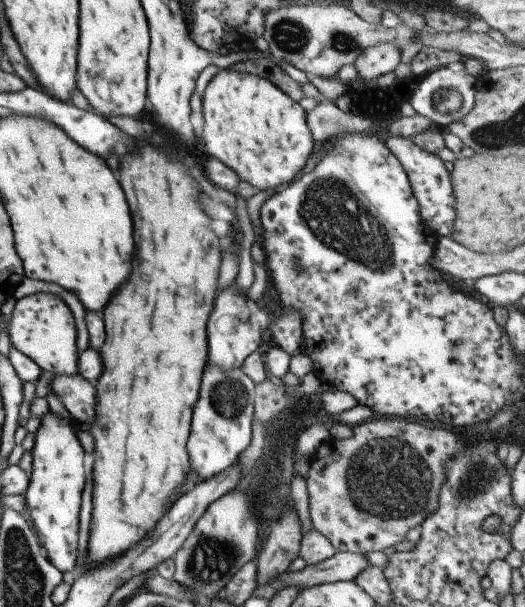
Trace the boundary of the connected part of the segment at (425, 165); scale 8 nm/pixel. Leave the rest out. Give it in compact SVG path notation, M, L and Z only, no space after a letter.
M397 136L388 137L383 143L388 152L396 156L404 169L404 174L408 178L412 194L418 202L420 218L424 224L432 228L440 236L448 236L452 232L452 222L454 222L454 197L452 194L449 172L444 169L442 161L424 149L418 148L411 140Z

